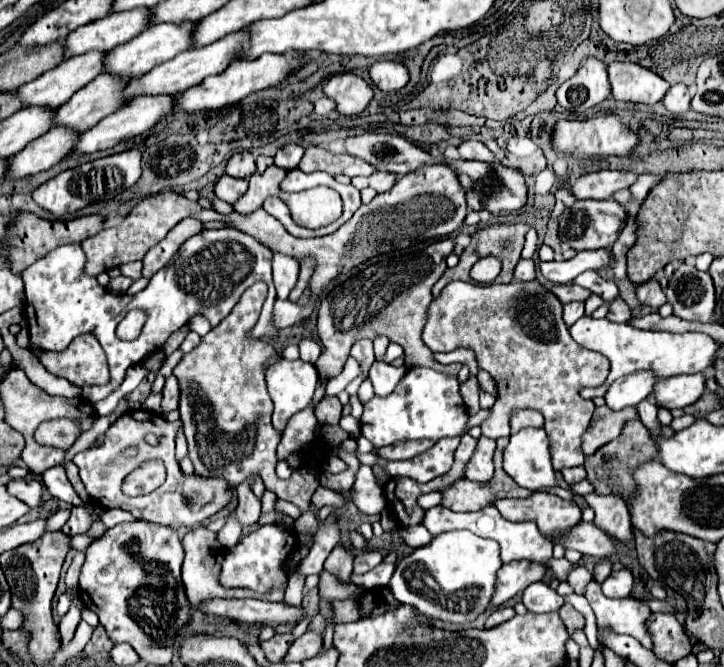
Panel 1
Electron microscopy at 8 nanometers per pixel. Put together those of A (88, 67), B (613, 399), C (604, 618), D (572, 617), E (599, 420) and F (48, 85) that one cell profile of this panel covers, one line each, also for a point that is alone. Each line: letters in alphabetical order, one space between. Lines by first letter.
A F
B
C
D
E

